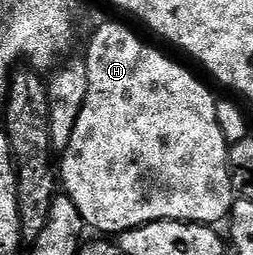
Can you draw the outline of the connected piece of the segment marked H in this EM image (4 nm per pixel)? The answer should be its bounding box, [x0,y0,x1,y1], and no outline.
[59,21,235,235]

